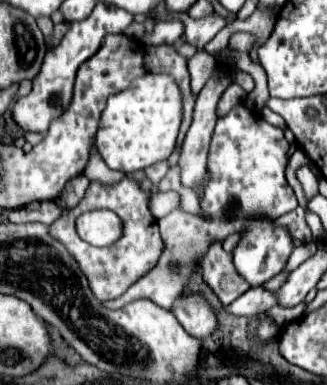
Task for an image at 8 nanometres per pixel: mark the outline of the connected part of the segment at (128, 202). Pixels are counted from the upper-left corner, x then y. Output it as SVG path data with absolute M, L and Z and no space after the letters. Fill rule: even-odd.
M124 176L116 184L92 182L84 200L76 208L62 214L62 218L50 226L50 234L54 238L58 238L70 250L70 254L78 260L80 270L88 276L92 292L102 302L122 296L132 286L132 282L136 282L136 278L144 276L158 262L158 256L162 252L162 240L160 240L160 234L158 234L156 218L152 216L148 204L150 204L150 192L142 190L142 186L136 178ZM100 208L116 212L120 216L120 220L124 222L124 234L112 248L90 246L76 232L76 218L84 212L100 210Z

